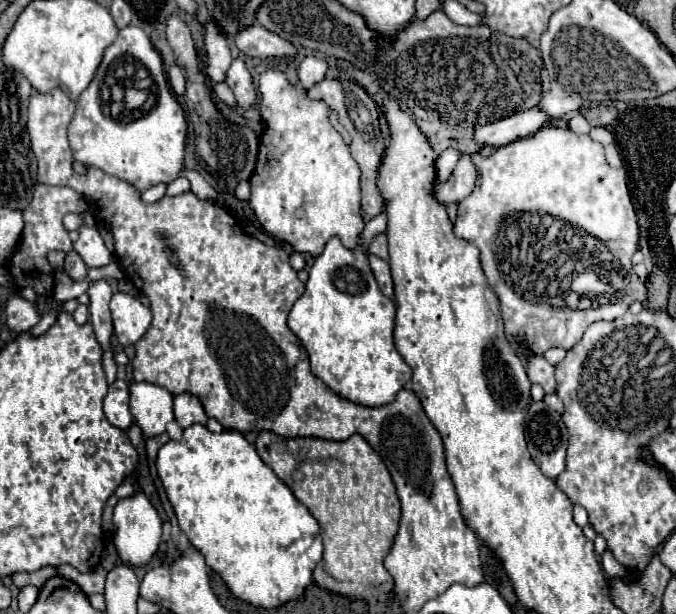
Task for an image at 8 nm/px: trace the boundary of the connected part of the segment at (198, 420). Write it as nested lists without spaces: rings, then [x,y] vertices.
[[[191,394],[175,396],[175,420],[181,428],[191,424],[207,424],[207,414],[199,402],[199,398]]]

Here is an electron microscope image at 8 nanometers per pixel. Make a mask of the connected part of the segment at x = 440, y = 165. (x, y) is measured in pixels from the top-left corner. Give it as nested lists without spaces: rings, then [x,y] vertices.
[[[451,146],[443,154],[437,156],[437,160],[435,160],[435,186],[447,182],[447,178],[451,176],[451,172],[457,166],[457,160],[461,160],[463,154],[465,152],[461,152],[461,150],[457,150],[457,148]]]

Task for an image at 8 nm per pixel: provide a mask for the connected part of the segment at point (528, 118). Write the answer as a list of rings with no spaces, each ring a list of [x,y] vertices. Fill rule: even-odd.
[[[531,108],[527,112],[517,112],[515,116],[509,116],[497,122],[477,126],[473,138],[477,144],[499,148],[499,146],[507,146],[509,142],[515,142],[517,138],[535,134],[545,122],[549,122],[549,118],[543,112],[537,112],[535,108]]]

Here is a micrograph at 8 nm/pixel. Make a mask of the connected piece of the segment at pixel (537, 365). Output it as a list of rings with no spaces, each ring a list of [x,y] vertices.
[[[533,356],[527,362],[527,376],[533,384],[541,384],[547,394],[553,394],[557,388],[555,368],[543,356]]]

